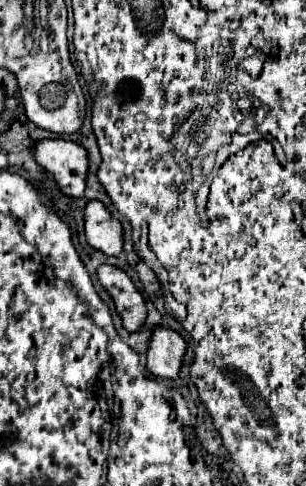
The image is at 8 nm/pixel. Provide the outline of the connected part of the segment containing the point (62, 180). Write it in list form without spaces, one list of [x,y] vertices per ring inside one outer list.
[[[43,139],[33,147],[35,159],[55,175],[55,183],[69,197],[83,197],[89,175],[89,153],[83,145],[65,139]]]

